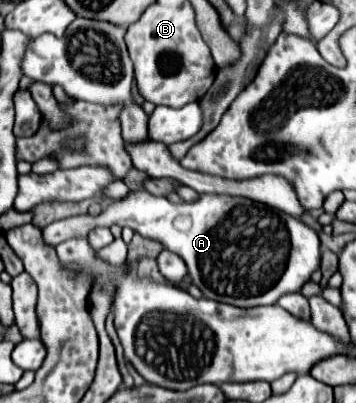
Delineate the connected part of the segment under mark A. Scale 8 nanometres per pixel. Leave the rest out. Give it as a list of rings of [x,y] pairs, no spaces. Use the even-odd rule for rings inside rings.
[[[136,191],[104,209],[98,217],[68,217],[50,223],[42,229],[42,233],[48,245],[58,245],[68,237],[86,237],[96,227],[112,225],[130,227],[144,237],[160,241],[166,249],[186,261],[194,285],[206,299],[242,309],[272,305],[282,295],[300,291],[310,275],[320,267],[320,247],[314,229],[304,225],[300,219],[262,203],[230,195],[200,195],[194,203],[176,205],[164,197],[154,197],[148,191]],[[248,251],[254,255],[254,265],[248,265]]]

